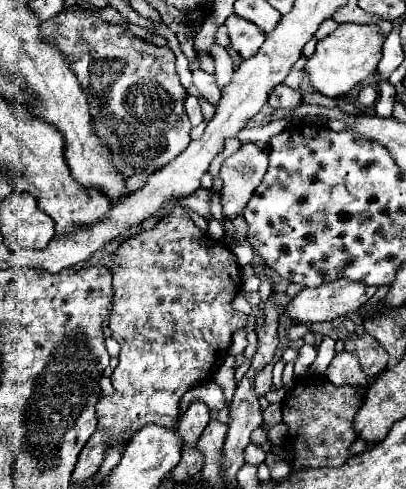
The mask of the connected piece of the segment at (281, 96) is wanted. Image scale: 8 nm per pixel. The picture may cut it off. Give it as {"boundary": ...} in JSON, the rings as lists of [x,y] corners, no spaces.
{"boundary":[[[285,84],[275,86],[275,90],[271,90],[267,98],[267,104],[271,108],[295,108],[299,102],[301,102],[301,94]]]}

